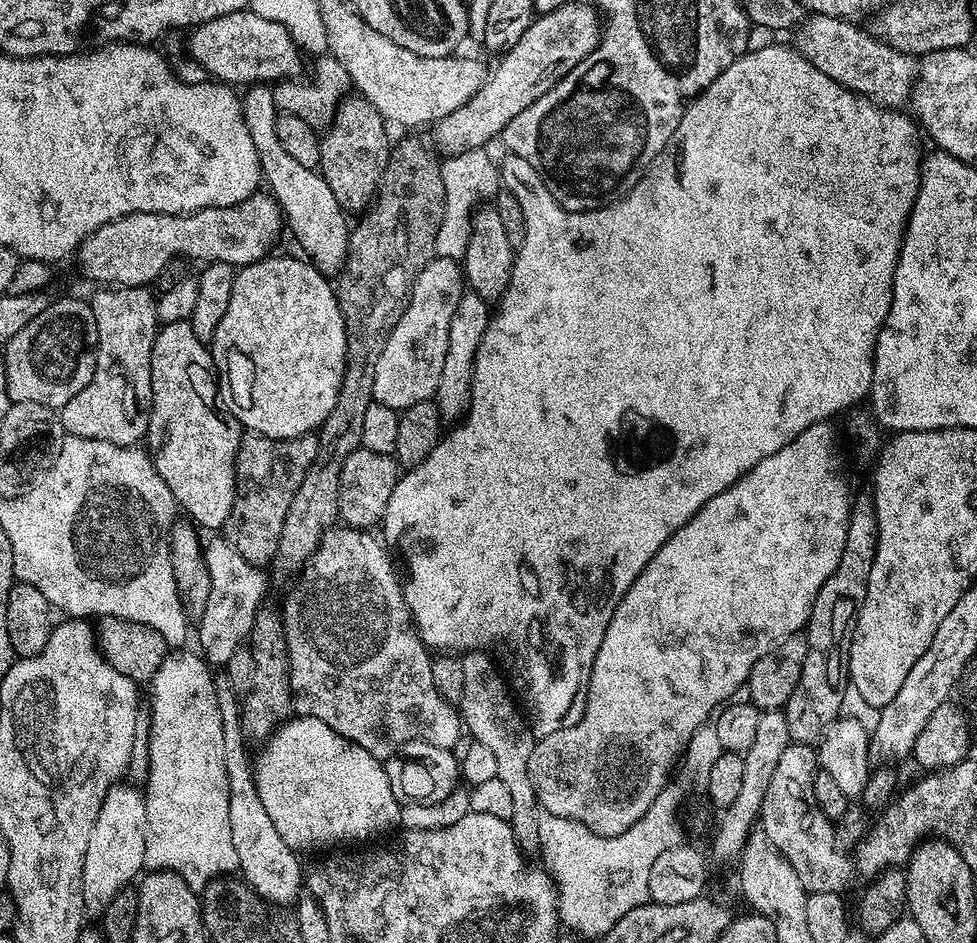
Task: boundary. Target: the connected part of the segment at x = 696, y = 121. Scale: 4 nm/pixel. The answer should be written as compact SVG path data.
M768 44L765 48L755 48L739 56L725 72L718 74L716 81L705 92L700 93L685 107L680 128L674 137L674 147L667 153L668 161L666 156L663 162L657 163L636 183L635 188L628 191L627 196L620 197L613 204L605 204L603 208L591 210L565 208L554 195L551 187L540 192L540 183L545 177L532 176L533 171L534 174L542 174L539 168L536 167L535 170L530 170L526 174L530 182L530 194L526 194L523 203L526 205L530 221L526 226L524 243L519 245L515 253L510 290L506 291L499 301L500 313L497 316L495 313L488 329L484 331L484 343L480 346L472 374L470 407L459 425L461 428L453 436L445 435L423 463L416 465L415 468L407 469L401 475L388 503L390 516L401 524L400 552L404 555L405 566L408 567L408 580L406 579L408 608L412 612L412 619L415 620L416 628L420 631L424 643L432 650L460 648L463 644L484 646L487 640L501 640L502 643L509 644L520 659L520 668L524 671L524 684L528 687L528 700L532 703L532 712L536 715L537 722L545 724L545 729L548 730L561 727L569 719L568 715L572 715L572 718L583 715L584 706L588 703L588 679L592 673L594 658L598 658L598 646L602 646L606 626L610 626L614 618L614 610L622 602L626 590L630 590L630 586L640 577L650 558L654 558L658 550L662 550L664 543L679 528L686 526L686 522L694 518L694 514L703 504L726 491L735 480L745 476L759 460L773 456L778 450L794 442L798 434L802 434L810 426L831 421L833 419L831 416L836 416L839 412L847 413L853 406L859 405L856 403L867 392L869 395L874 388L872 379L877 371L877 349L888 323L888 314L892 311L892 288L896 285L896 267L900 265L900 252L906 247L906 229L922 183L921 129L917 121L911 115L908 117L904 110L885 110L873 103L869 97L844 88L838 82L834 82L834 78L822 74L822 70L815 68L805 56L791 47L788 49L780 44Z

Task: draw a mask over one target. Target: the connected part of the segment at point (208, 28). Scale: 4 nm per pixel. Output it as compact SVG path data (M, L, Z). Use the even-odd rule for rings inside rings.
M251 10L231 12L195 25L190 32L192 37L188 40L187 55L204 67L209 77L220 82L235 82L243 86L279 82L295 77L300 68L300 52L296 49L295 38L288 32L291 32L289 25L262 18Z

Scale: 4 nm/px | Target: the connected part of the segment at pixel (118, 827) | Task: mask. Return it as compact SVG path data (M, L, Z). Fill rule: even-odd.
M121 782L109 790L99 814L99 822L95 826L95 834L86 852L82 874L84 910L89 917L104 914L116 896L131 885L128 883L132 879L135 881L145 871L144 859L149 831L150 808L145 798L143 800L140 797L139 790L131 788L128 782Z

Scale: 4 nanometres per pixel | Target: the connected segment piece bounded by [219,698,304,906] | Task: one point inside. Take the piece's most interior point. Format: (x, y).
(271, 868)

